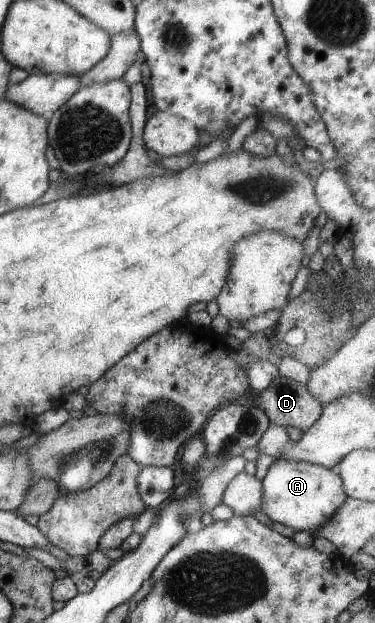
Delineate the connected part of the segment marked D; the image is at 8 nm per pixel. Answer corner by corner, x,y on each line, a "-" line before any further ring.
283,376
275,377
258,396
258,407
263,410
270,423
284,428
296,427
302,432
315,423
322,410
322,405
309,393
306,385

